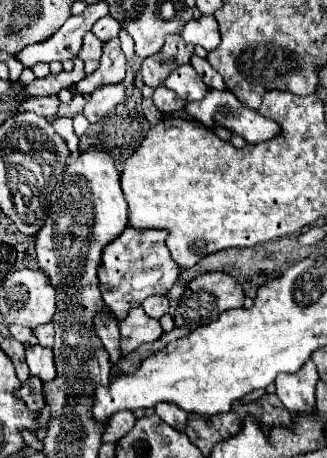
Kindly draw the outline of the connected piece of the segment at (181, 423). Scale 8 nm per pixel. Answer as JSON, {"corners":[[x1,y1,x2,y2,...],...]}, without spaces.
{"corners":[[159,403,159,405,155,407,155,413,157,413,167,425,175,427,177,431,185,431,183,427,185,427,185,423,187,423,187,413,185,413,183,409,179,409,179,407,171,405,171,403]]}

